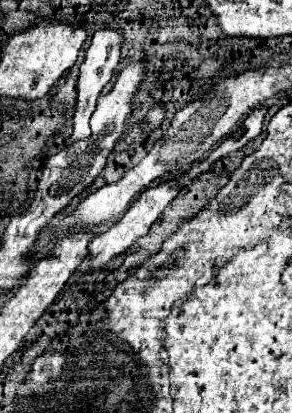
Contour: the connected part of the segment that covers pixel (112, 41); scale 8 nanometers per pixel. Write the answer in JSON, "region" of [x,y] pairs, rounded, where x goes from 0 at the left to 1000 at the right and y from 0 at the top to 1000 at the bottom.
{"region":[[[356,65],[342,75],[329,75],[315,85],[315,104],[295,123],[295,143],[288,153],[274,157],[274,186],[267,186],[267,249],[260,249],[260,269],[253,269],[253,322],[240,332],[240,346],[267,341],[267,337],[288,337],[295,327],[308,327],[308,278],[315,269],[329,264],[329,245],[356,215],[356,206],[384,191],[390,182],[390,167],[397,157],[411,153],[411,119],[418,119],[418,99],[425,99],[425,85],[418,75],[404,70],[377,70],[377,65]]]}

